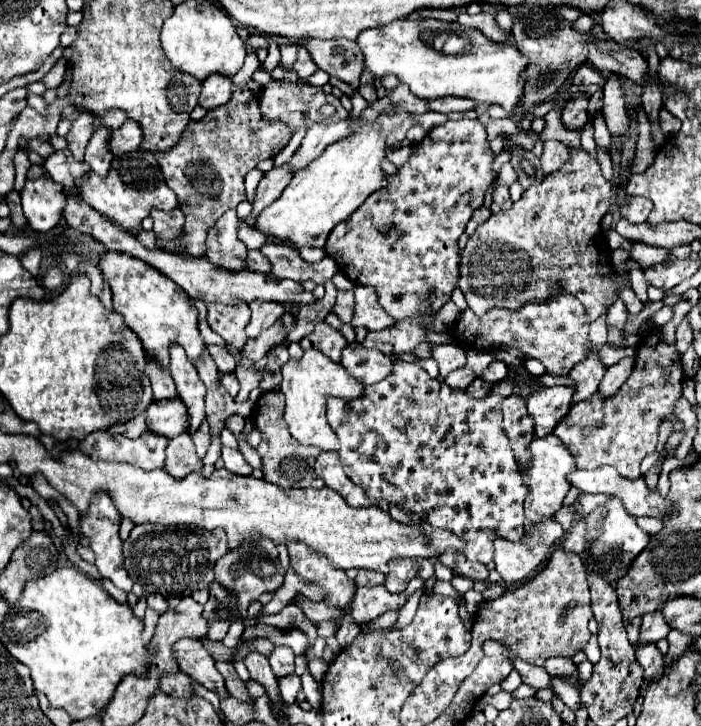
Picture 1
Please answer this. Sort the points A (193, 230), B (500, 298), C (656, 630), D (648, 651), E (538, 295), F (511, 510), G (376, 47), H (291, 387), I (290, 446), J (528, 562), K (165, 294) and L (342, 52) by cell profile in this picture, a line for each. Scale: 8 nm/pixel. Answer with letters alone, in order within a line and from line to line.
A
B E
C
D
F
G
H
I
J
K
L

